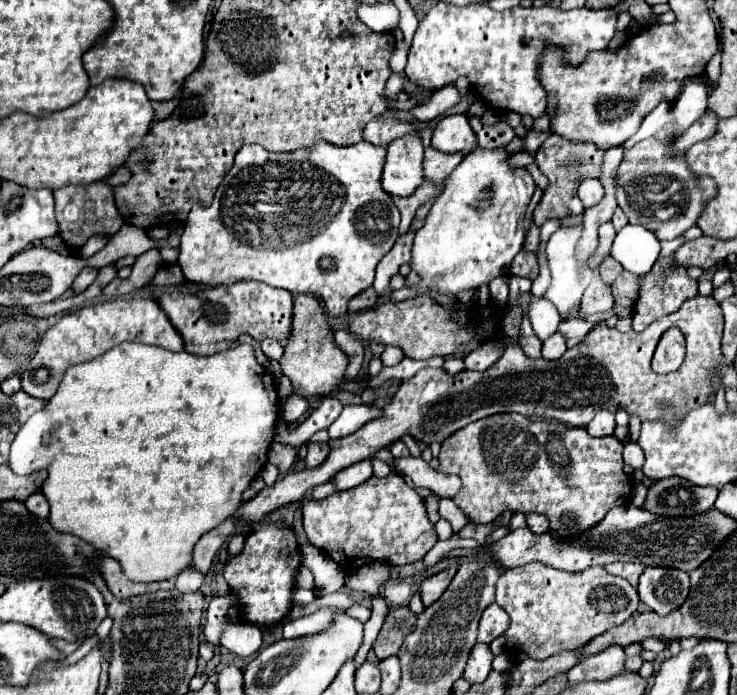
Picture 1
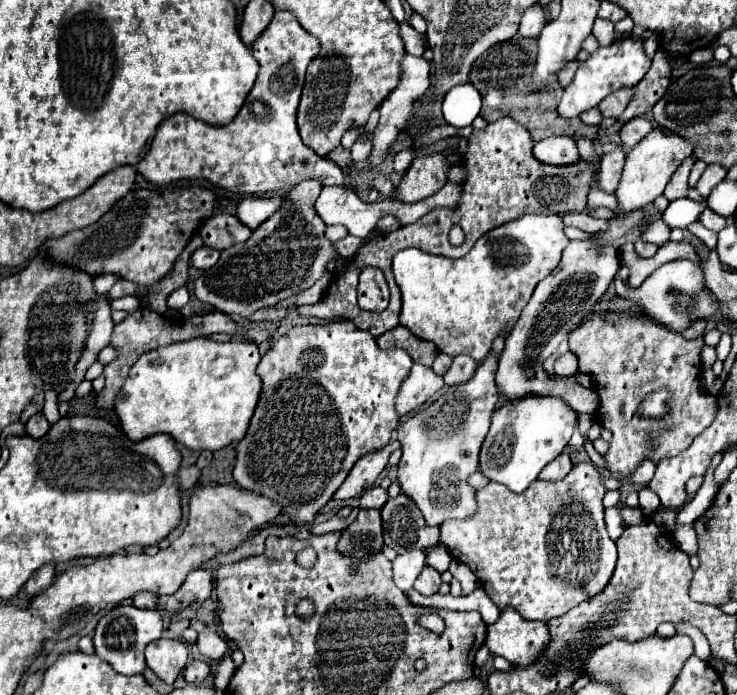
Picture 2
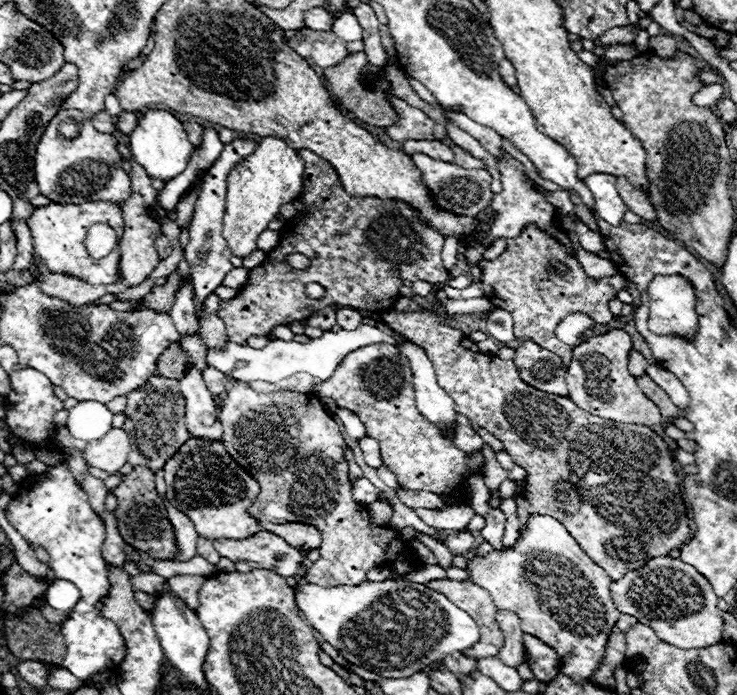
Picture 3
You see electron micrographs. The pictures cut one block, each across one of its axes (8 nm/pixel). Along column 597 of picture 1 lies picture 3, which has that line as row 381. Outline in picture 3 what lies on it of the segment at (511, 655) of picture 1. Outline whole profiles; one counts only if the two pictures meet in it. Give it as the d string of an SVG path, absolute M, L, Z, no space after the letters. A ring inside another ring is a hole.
M618 328L582 340L578 346L572 348L572 362L568 364L566 372L566 384L570 392L568 396L580 408L600 418L644 426L662 424L664 418L660 414L660 408L650 398L644 396L640 386L636 384L636 378L628 372L630 352L632 340L624 330Z

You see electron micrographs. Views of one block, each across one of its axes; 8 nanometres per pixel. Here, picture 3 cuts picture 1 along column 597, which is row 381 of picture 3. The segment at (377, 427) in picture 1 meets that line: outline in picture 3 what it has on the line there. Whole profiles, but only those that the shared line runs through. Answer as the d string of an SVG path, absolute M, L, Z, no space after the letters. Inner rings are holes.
M372 344L372 346L358 348L356 352L350 352L342 360L340 368L336 368L332 380L326 380L324 384L316 384L312 392L318 398L324 398L324 396L332 398L338 406L344 406L344 408L358 414L358 418L366 426L366 436L380 442L382 462L388 470L392 470L396 474L398 484L402 488L428 490L428 492L440 492L440 494L450 494L450 492L462 490L462 482L472 470L478 468L482 472L484 458L482 458L482 454L468 456L468 454L460 452L452 440L446 440L438 434L440 430L434 424L430 424L416 408L416 398L414 398L416 392L414 392L412 380L414 380L414 374L412 374L410 362L400 352L398 346L394 346L394 344Z

